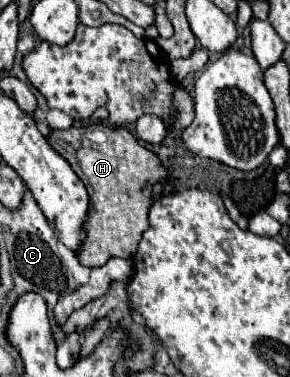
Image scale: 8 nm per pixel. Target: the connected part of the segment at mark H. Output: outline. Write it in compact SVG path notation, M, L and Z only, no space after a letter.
M97 124L97 130L107 136L107 144L95 144L91 140L95 126L73 126L69 130L53 130L47 142L71 164L81 182L89 192L89 222L85 226L87 238L79 250L79 262L85 266L103 266L111 256L117 258L133 258L137 252L137 244L145 228L149 228L149 208L153 206L153 184L165 184L171 180L169 170L161 164L159 156L147 148L143 148L137 138L127 128L113 128L105 124Z

